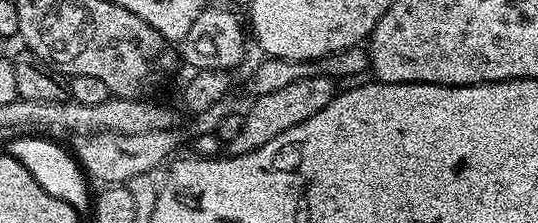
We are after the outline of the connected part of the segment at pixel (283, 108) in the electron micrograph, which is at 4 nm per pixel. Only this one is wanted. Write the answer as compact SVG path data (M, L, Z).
M311 76L303 80L295 80L295 84L287 84L287 88L278 88L276 92L258 94L252 99L249 110L244 111L243 129L235 140L227 143L227 150L230 155L243 156L247 152L255 152L255 148L263 148L263 144L271 144L275 136L283 136L287 128L295 128L295 124L303 124L315 116L327 104L331 104L335 93L334 79L323 76Z

